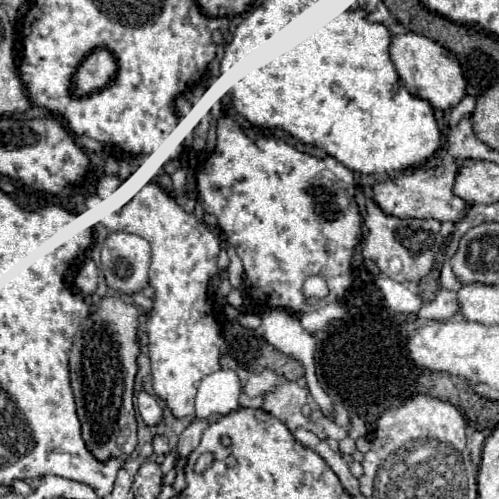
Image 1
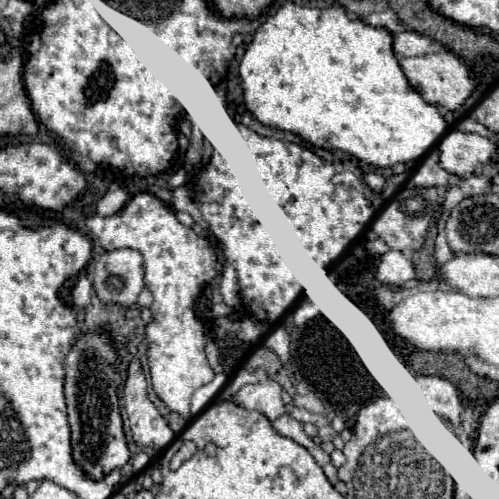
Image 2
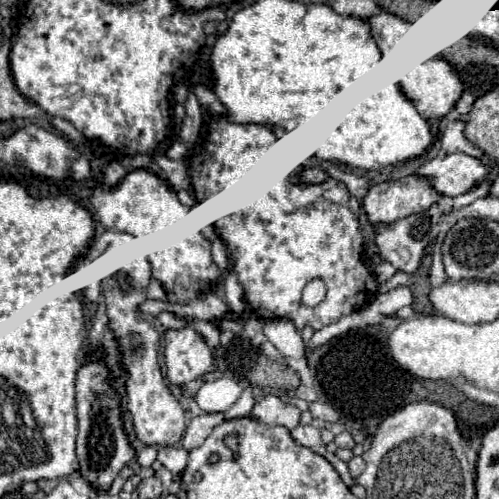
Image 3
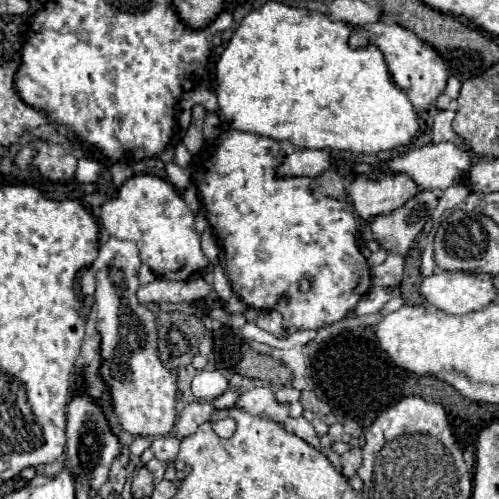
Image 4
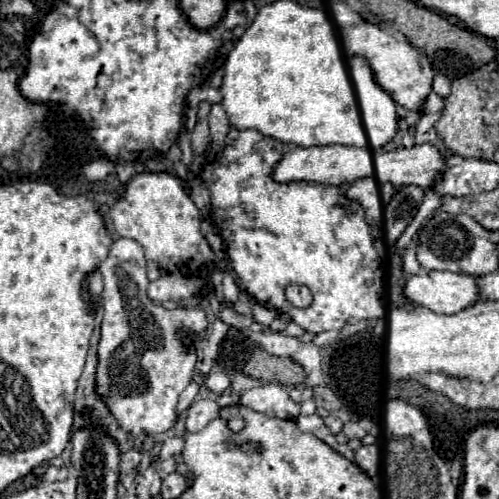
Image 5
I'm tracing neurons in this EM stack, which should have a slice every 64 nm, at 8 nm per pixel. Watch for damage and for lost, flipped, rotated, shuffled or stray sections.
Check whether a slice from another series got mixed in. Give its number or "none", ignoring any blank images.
none

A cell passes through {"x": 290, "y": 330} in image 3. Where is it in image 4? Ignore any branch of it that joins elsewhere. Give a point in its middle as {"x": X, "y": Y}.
{"x": 271, "y": 321}

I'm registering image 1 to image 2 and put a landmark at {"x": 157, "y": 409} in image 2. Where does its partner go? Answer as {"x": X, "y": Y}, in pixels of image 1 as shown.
{"x": 163, "y": 399}

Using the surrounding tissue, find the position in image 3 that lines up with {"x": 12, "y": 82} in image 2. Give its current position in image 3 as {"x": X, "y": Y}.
{"x": 1, "y": 65}

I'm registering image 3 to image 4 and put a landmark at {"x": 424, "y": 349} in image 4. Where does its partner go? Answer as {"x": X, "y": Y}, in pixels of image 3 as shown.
{"x": 429, "y": 357}

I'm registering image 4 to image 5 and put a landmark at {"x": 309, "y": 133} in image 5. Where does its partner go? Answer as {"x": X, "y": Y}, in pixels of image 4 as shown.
{"x": 301, "y": 134}

